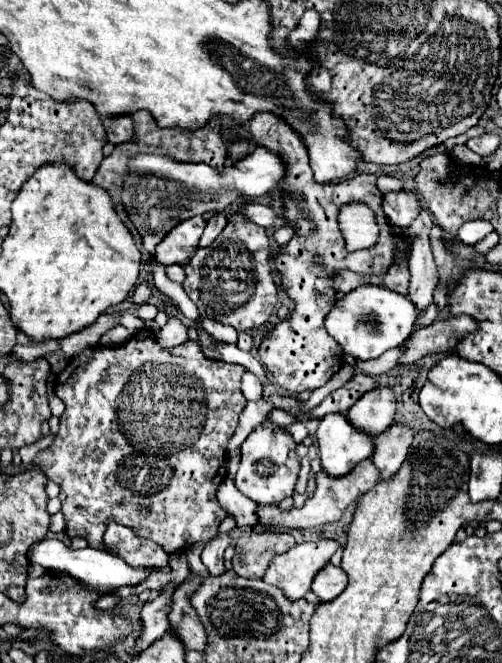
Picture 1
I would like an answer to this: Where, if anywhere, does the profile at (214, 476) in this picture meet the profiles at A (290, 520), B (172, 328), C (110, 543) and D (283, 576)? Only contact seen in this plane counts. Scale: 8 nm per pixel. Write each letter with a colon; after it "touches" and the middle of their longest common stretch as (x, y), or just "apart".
A: apart
B: touches (166, 347)
C: touches (135, 533)
D: apart

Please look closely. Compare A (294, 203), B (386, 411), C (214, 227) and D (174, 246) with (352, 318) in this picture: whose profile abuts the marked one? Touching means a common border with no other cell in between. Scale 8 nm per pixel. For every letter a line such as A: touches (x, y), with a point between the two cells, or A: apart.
A: touches (332, 337)
B: apart
C: apart
D: apart

